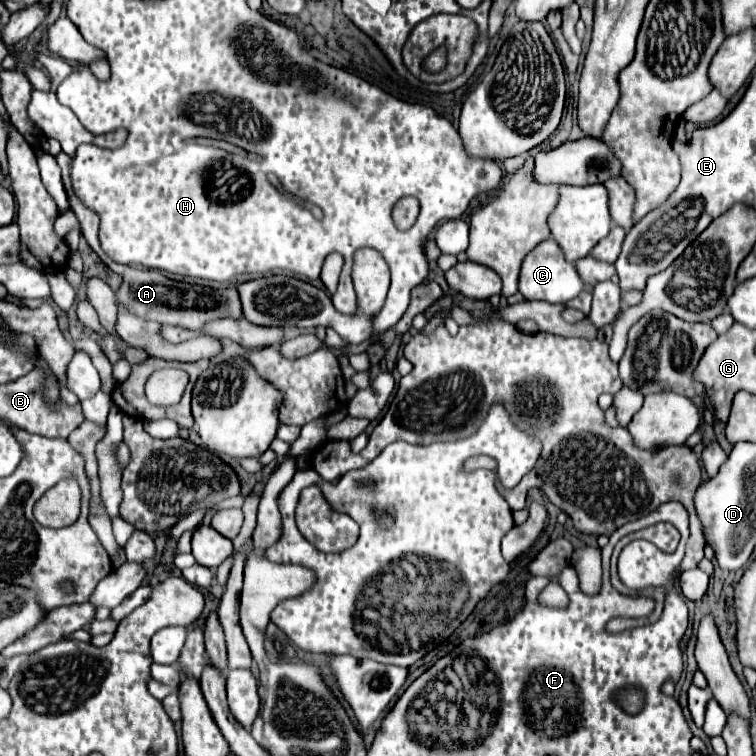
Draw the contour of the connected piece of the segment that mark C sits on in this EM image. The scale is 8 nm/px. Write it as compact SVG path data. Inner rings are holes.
M545 239L541 241L541 245L537 245L533 251L529 251L529 255L525 257L525 261L521 263L521 271L519 271L519 291L527 301L547 301L547 303L567 303L569 299L577 297L583 289L583 281L575 271L573 263L567 263L561 247L553 241L553 239Z

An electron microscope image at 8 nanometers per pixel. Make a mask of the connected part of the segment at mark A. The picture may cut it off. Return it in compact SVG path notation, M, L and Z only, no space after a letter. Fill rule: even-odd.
M119 267L117 273L123 277L123 285L117 291L117 305L125 307L129 313L137 317L145 317L149 321L157 321L161 325L179 325L185 329L203 329L205 323L233 317L241 319L241 301L237 289L213 289L203 285L179 283L167 279L163 273L153 269L133 269L133 267Z

